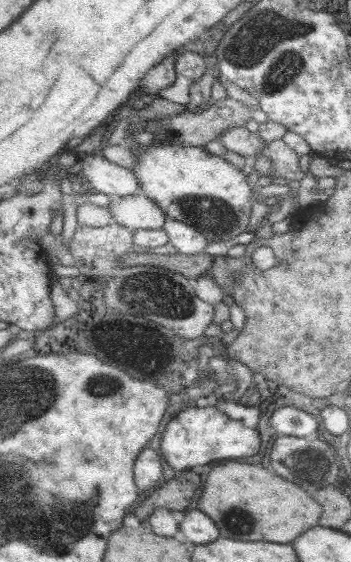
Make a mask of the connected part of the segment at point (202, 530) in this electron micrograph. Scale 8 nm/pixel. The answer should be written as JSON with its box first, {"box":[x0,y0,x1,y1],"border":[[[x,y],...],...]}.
{"box":[181,509,220,544],"border":[[[200,509],[187,511],[181,515],[181,531],[186,534],[192,544],[206,544],[216,541],[220,537],[220,529],[216,521],[212,521],[206,513]]]}

